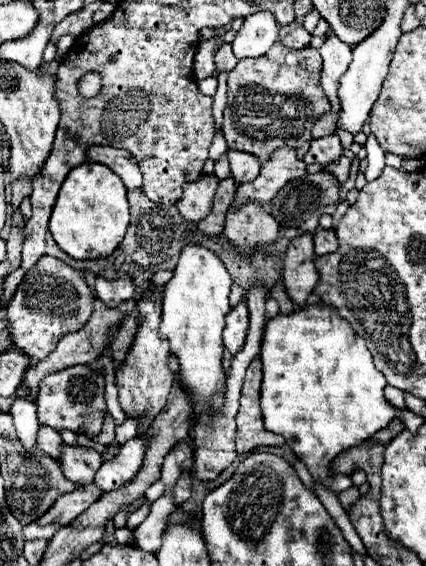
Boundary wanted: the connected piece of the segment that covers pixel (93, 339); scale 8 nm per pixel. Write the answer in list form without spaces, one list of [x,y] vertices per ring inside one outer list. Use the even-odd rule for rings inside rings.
[[[139,288],[133,296],[133,300],[121,304],[121,308],[107,308],[105,304],[101,304],[101,300],[95,300],[95,310],[89,318],[89,322],[85,324],[83,330],[75,332],[75,334],[67,334],[61,338],[61,342],[57,344],[57,348],[51,352],[51,356],[47,360],[43,360],[43,364],[37,364],[37,368],[29,368],[25,372],[25,380],[29,384],[29,388],[33,390],[33,394],[37,394],[37,386],[39,382],[51,374],[51,372],[57,372],[57,370],[63,370],[63,368],[71,368],[71,366],[77,366],[77,364],[91,364],[99,358],[99,354],[105,354],[107,350],[107,344],[109,344],[109,330],[115,328],[125,316],[137,316],[137,300],[141,298],[143,290]]]

